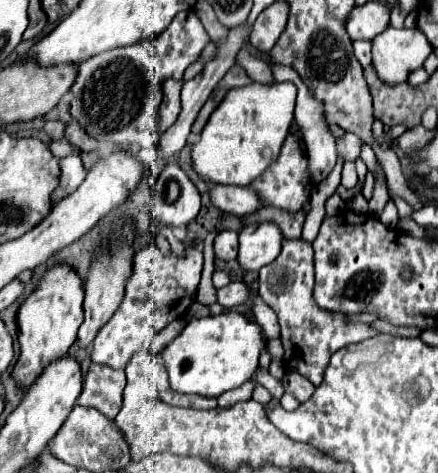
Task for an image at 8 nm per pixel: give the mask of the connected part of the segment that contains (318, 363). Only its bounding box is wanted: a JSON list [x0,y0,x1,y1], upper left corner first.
[259,238,379,386]

